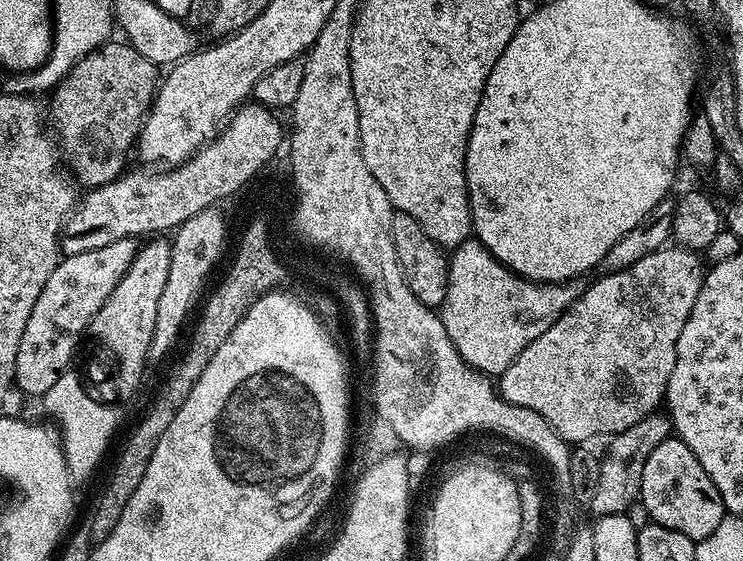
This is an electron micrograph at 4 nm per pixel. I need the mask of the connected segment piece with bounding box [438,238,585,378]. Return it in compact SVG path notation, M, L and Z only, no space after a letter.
M475 238L464 240L454 249L451 249L448 265L448 285L446 286L445 300L439 309L440 320L446 326L446 334L450 334L450 342L458 354L477 372L483 372L489 378L498 378L584 292L585 285L579 279L570 280L566 284L538 284L534 280L527 280L510 271L498 258L490 254L486 245Z

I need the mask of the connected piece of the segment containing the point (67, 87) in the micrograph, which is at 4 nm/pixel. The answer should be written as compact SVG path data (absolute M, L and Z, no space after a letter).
M107 42L80 59L67 76L52 89L52 105L46 108L46 116L58 141L63 163L74 177L75 183L84 190L101 188L125 171L124 163L128 160L128 152L130 156L136 147L140 127L148 117L162 79L161 69L144 58L129 43L114 43Z

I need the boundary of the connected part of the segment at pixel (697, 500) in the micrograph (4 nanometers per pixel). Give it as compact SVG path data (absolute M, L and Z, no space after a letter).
M669 438L662 442L662 446L654 446L650 458L646 458L639 503L648 511L651 523L678 530L678 534L686 534L686 538L697 542L710 538L726 514L718 486L710 482L710 474L702 470L690 446L678 438Z

